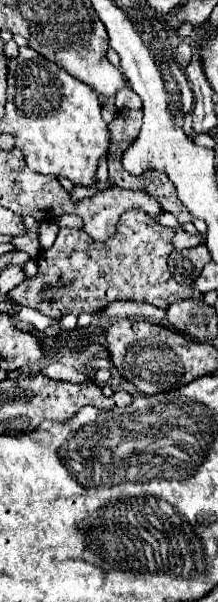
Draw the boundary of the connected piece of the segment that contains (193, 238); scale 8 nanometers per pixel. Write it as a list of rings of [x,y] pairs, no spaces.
[[[182,229],[176,231],[174,235],[174,247],[176,249],[186,249],[186,247],[194,247],[194,245],[200,245],[202,243],[202,235],[190,235]]]

